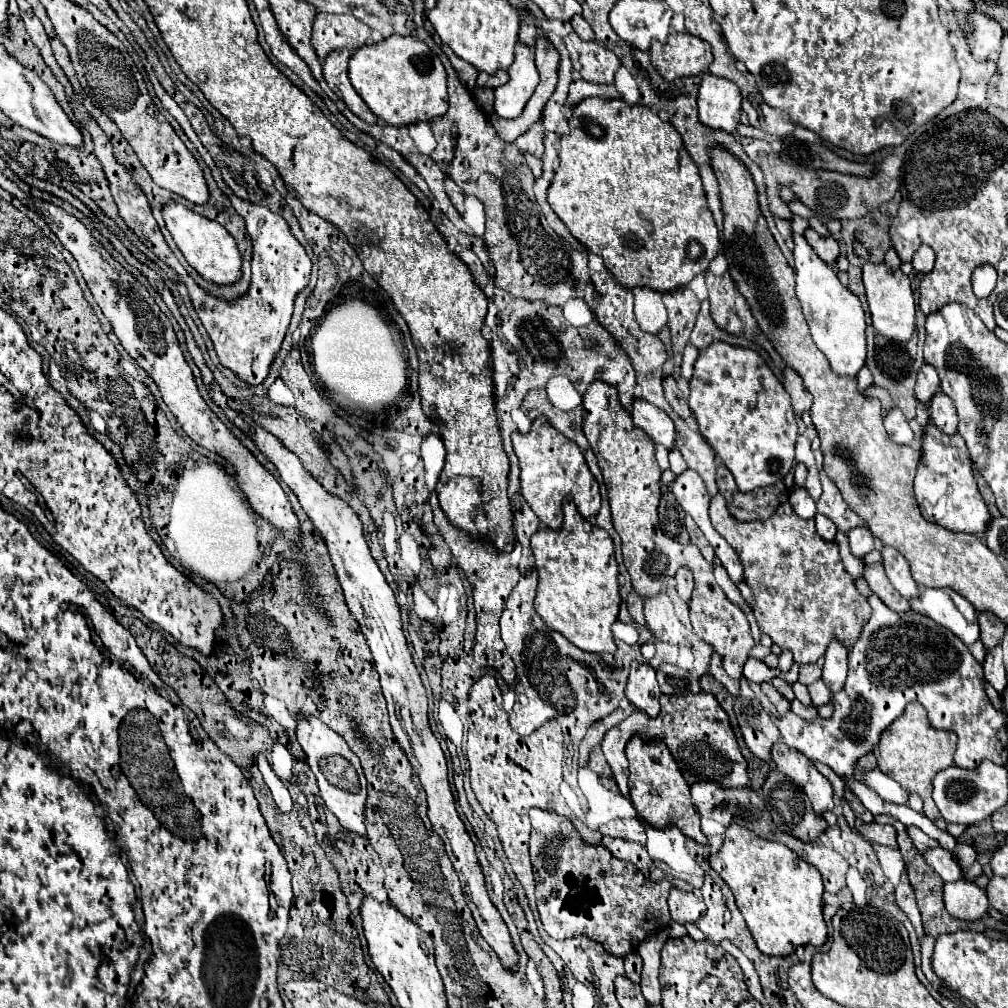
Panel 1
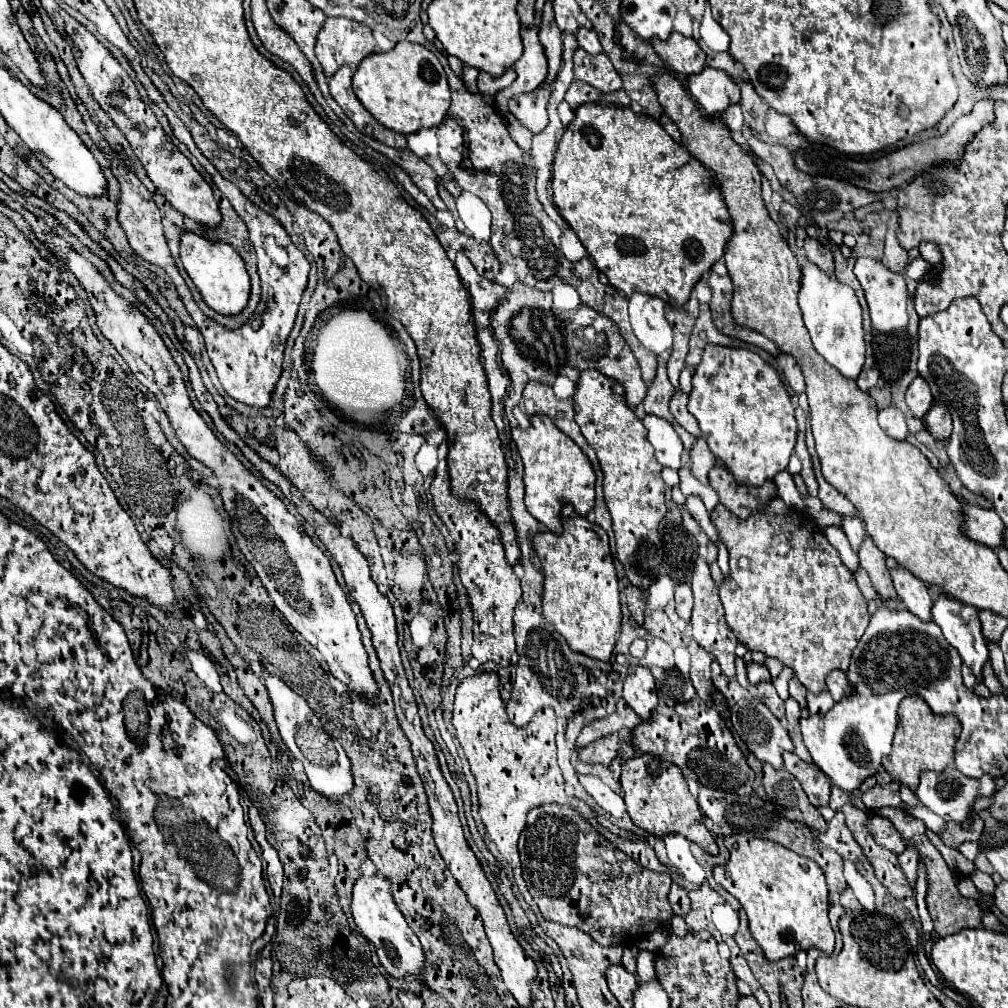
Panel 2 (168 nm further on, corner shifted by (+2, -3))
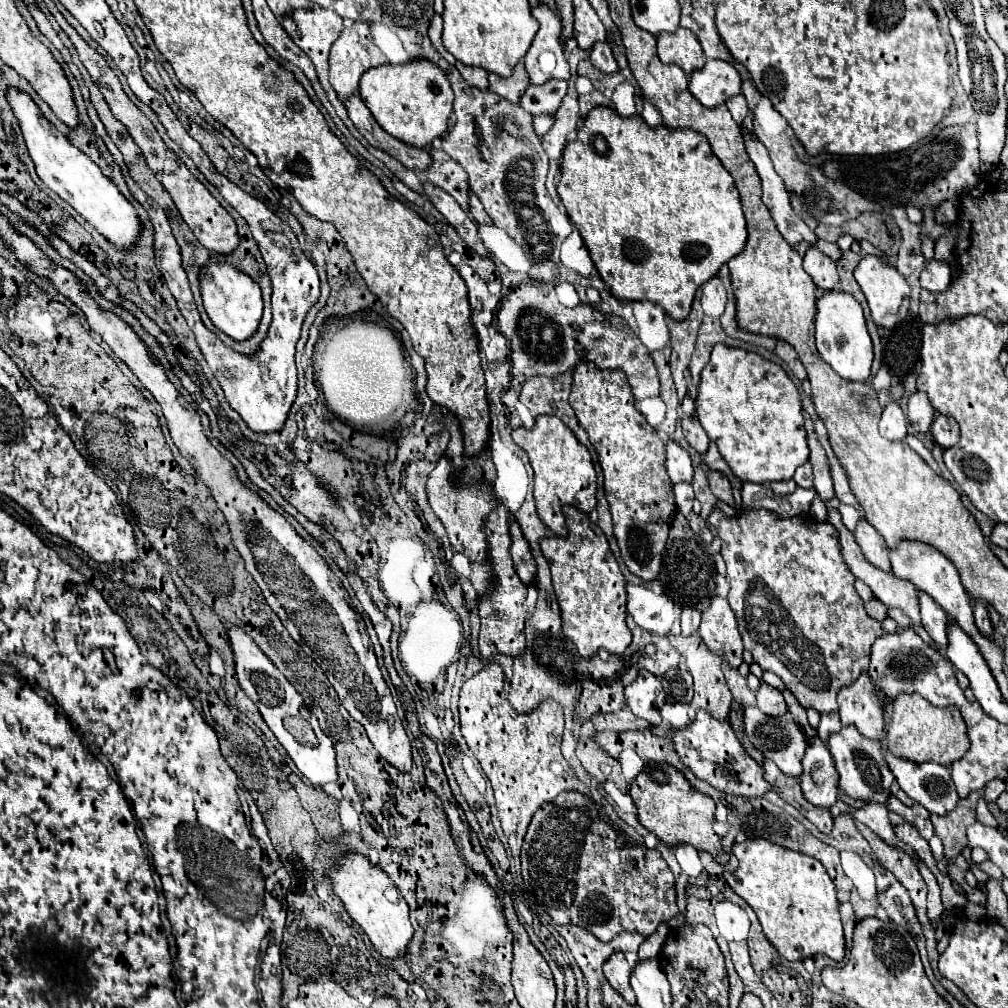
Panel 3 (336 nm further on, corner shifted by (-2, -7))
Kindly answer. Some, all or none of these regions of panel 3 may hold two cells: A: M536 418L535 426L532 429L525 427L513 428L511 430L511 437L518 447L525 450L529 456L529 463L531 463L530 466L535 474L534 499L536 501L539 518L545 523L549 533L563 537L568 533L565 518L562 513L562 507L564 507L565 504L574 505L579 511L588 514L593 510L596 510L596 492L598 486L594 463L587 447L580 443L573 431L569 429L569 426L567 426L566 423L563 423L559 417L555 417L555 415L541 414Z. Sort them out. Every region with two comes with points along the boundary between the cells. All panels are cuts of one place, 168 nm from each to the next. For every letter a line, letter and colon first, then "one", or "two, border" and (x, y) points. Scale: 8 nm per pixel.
A: one

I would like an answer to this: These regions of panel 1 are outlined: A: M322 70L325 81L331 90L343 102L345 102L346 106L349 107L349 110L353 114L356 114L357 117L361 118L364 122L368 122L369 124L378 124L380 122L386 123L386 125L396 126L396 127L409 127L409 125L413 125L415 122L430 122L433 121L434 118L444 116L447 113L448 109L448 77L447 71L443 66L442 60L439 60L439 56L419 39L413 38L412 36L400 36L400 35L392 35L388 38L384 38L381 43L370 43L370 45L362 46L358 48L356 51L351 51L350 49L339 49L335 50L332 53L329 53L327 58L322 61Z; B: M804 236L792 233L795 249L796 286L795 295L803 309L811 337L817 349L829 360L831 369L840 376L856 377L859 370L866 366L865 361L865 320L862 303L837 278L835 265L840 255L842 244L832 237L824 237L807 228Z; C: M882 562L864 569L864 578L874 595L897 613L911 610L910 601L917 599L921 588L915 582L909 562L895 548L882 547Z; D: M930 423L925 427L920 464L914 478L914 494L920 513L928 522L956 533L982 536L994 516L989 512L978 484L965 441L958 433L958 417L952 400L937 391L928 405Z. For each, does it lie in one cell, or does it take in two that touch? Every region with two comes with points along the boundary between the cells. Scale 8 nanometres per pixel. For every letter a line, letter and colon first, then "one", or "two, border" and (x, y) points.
A: two, border (352, 51), (347, 62), (348, 79), (356, 93), (381, 121)
B: two, border (804, 236), (810, 247), (825, 262), (834, 267)
C: two, border (882, 562), (884, 572), (890, 584), (909, 601)
D: two, border (930, 423), (946, 433), (957, 433)

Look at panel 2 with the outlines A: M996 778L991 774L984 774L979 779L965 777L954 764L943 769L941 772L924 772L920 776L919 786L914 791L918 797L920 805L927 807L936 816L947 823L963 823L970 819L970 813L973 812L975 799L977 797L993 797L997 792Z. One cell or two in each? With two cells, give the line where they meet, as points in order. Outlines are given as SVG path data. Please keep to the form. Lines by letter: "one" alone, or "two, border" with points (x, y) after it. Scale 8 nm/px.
A: one

